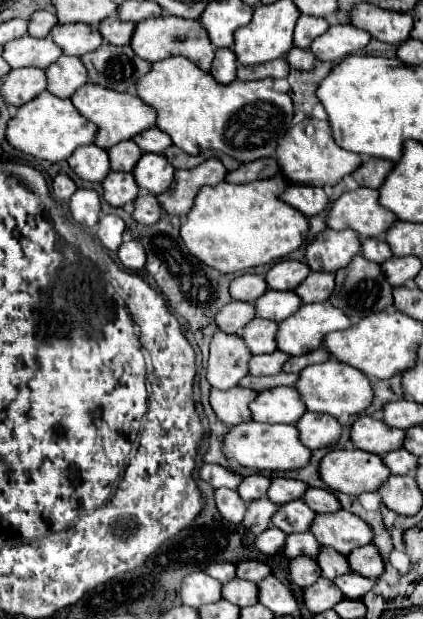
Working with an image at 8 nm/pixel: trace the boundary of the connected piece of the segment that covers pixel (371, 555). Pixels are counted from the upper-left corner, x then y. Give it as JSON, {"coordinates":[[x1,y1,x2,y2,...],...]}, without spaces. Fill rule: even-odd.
{"coordinates":[[357,547,355,551,347,553,347,563,349,563,349,569,357,575,363,575,363,577,379,577,383,573,383,559,377,551,377,547]]}

